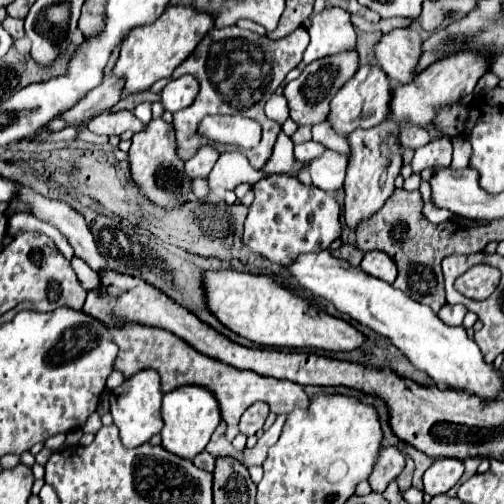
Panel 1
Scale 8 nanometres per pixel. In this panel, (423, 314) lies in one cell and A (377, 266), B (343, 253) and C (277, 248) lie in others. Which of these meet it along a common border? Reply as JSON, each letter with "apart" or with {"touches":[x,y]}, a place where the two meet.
{"A":{"touches":[374,276]},"B":{"touches":[343,259]},"C":{"touches":[306,254]}}

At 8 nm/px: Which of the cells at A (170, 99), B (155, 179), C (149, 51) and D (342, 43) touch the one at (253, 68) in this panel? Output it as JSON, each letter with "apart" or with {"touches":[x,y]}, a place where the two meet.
{"A":{"touches":[197,92]},"B":{"touches":[177,144]},"C":{"touches":[191,52]},"D":{"touches":[307,45]}}

